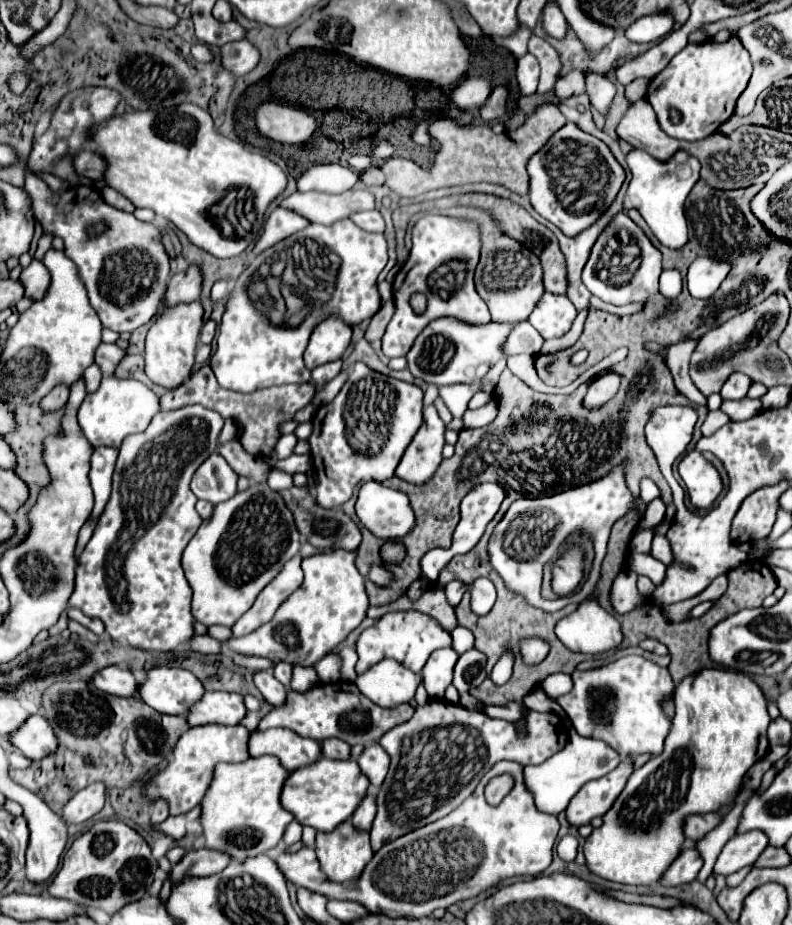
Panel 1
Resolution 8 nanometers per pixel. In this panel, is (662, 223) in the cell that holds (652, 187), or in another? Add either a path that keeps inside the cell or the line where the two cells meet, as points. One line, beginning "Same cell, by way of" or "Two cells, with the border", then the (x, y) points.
Same cell, by way of (656, 204)

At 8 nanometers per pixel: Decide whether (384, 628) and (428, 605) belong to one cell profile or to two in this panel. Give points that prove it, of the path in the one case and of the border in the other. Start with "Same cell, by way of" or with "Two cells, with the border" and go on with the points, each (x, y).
Two cells, with the border (376, 620), (379, 620), (387, 613), (413, 610), (423, 613), (423, 615), (428, 615), (432, 620), (437, 621), (441, 629), (450, 632)

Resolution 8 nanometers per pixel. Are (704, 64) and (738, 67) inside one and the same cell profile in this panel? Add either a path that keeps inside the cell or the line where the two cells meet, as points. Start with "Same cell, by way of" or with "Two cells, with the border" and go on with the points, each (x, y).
Same cell, by way of (721, 67)

